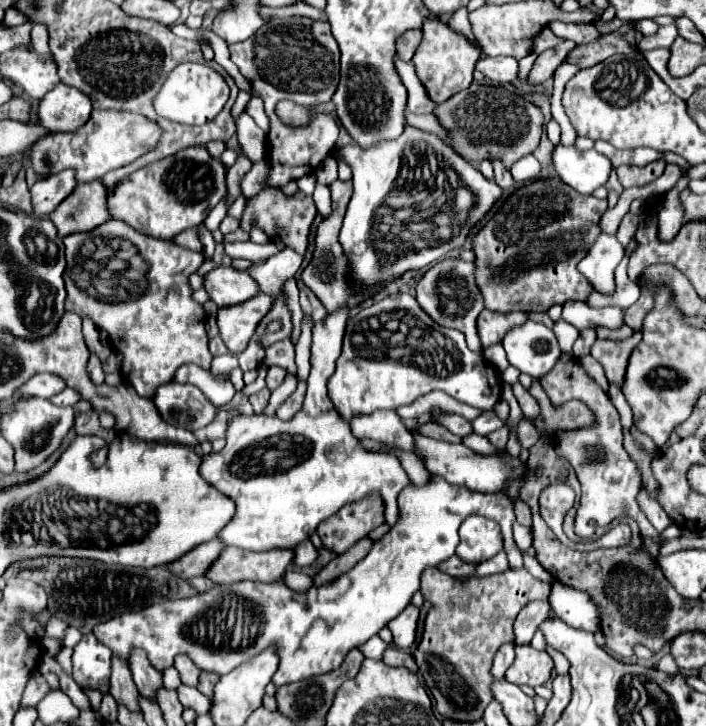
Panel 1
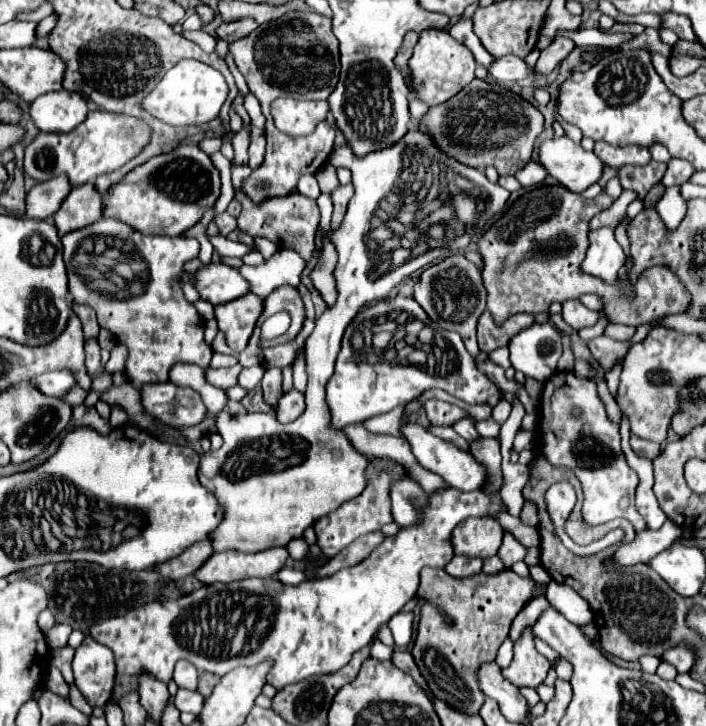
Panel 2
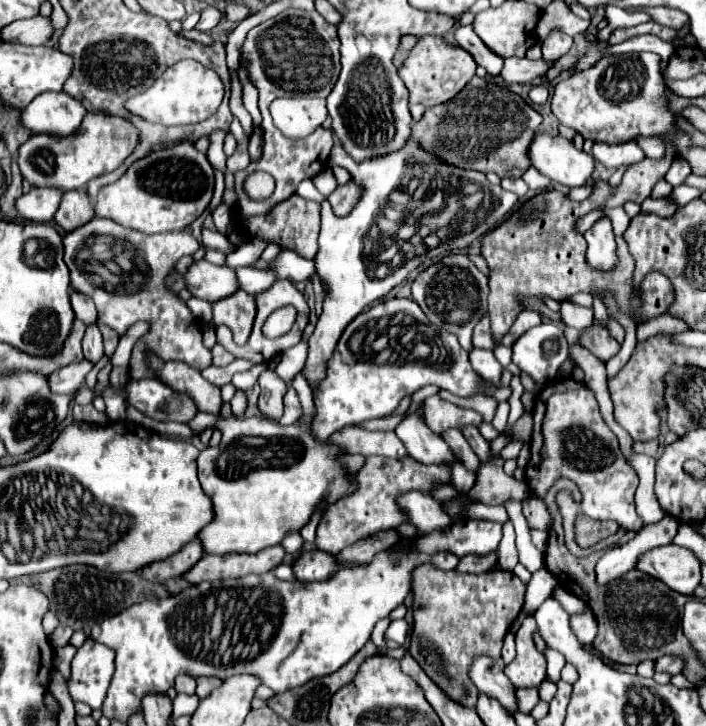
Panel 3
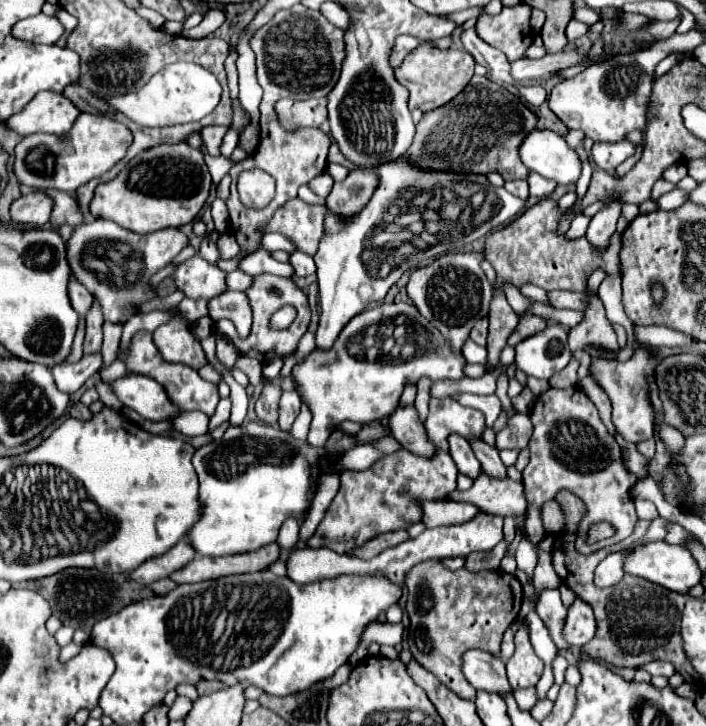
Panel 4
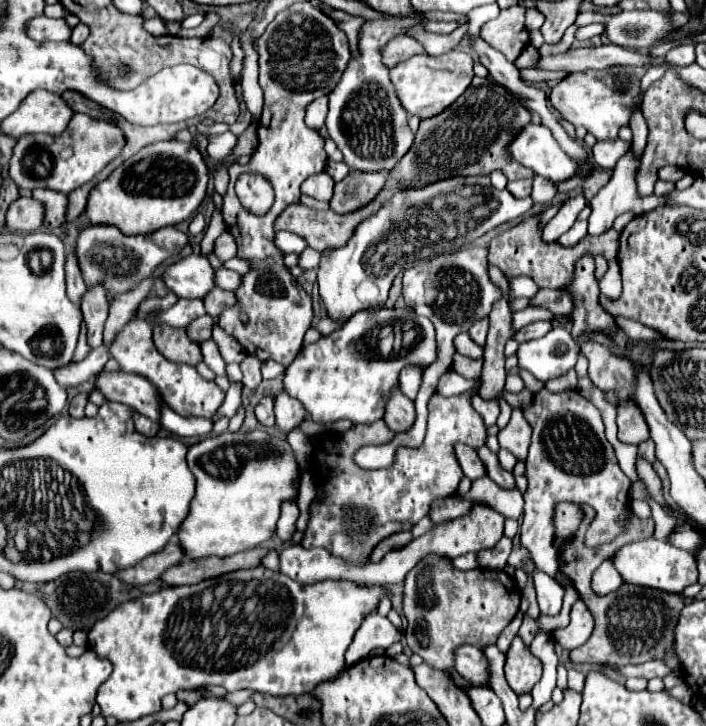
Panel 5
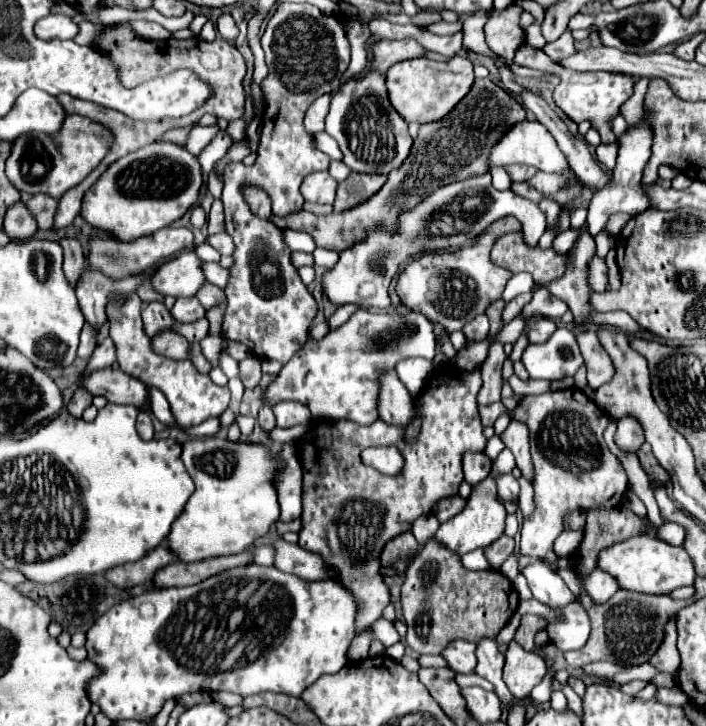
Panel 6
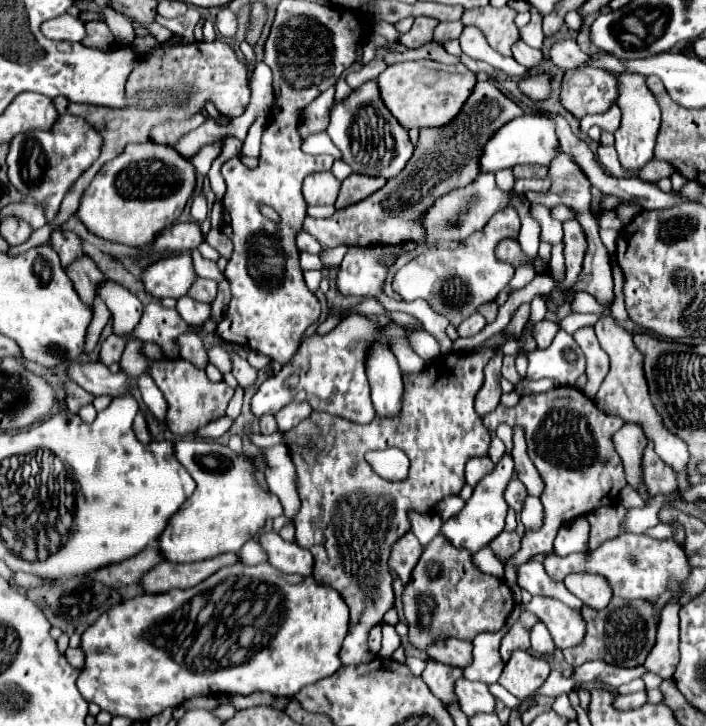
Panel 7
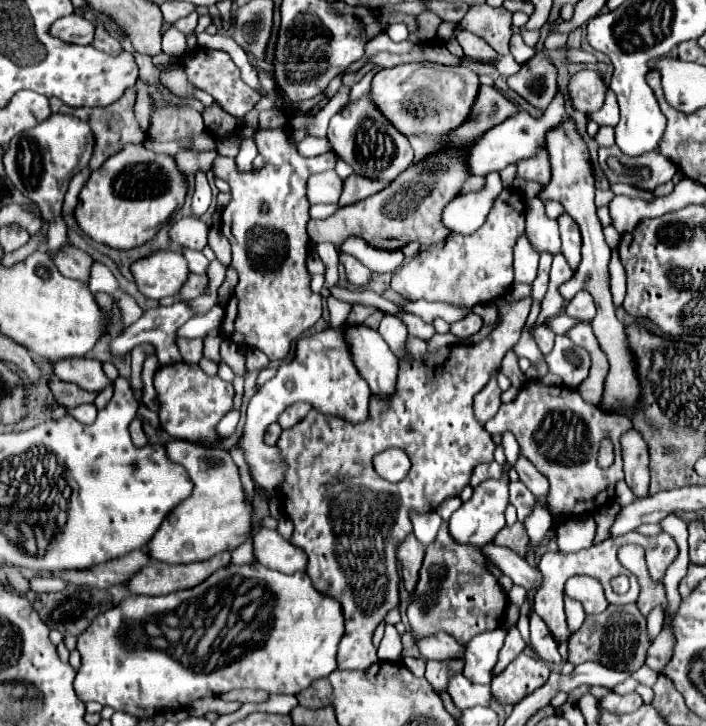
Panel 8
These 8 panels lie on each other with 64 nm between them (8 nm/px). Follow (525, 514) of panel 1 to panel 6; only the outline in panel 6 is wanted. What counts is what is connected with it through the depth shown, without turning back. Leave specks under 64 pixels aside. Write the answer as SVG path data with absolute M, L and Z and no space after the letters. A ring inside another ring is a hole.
M574 510L564 522L564 530L582 530L584 526L584 520L586 520L586 512L584 510Z

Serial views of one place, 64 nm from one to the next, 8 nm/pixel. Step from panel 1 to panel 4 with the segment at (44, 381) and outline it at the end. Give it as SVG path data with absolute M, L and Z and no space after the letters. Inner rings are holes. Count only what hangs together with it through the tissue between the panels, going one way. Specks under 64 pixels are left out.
M92 354L84 356L76 364L58 364L58 378L56 378L56 388L66 394L74 394L84 386L84 382L94 376L102 366L102 356Z

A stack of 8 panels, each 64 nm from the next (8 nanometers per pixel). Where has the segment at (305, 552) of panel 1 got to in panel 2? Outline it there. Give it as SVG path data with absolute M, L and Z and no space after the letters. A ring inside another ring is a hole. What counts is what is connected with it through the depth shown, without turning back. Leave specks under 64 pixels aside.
M304 538L290 542L290 546L286 546L286 548L290 550L290 556L294 560L306 560L310 556L310 546L308 546L308 542Z

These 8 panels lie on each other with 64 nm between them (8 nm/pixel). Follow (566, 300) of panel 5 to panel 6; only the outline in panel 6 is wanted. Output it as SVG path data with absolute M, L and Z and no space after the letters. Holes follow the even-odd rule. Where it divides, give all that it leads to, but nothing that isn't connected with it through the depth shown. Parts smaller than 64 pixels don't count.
M540 288L533 295L530 303L524 306L522 314L530 316L536 312L546 317L559 318L568 310L568 306L561 299L553 296L546 288Z

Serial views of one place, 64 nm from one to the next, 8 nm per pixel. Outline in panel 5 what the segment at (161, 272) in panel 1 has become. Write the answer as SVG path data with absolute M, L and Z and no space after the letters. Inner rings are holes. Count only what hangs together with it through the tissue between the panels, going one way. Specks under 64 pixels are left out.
M96 224L84 228L78 234L74 254L78 258L78 266L86 286L88 288L96 284L104 286L108 302L112 302L116 294L126 294L138 288L138 284L144 278L148 278L166 258L174 256L174 252L180 252L186 244L188 244L188 234L180 232L174 226L160 228L146 236L126 236L116 226ZM168 324L155 326L153 327L153 341L158 352L172 362L184 362L190 366L196 366L198 362L202 362L200 346L188 338L184 328L174 328Z

